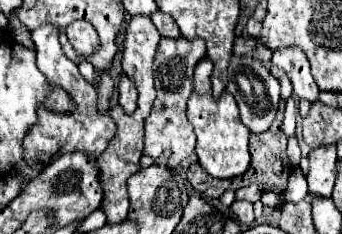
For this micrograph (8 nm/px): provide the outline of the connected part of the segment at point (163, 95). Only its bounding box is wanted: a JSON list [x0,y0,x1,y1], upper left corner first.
[144,38,206,170]

